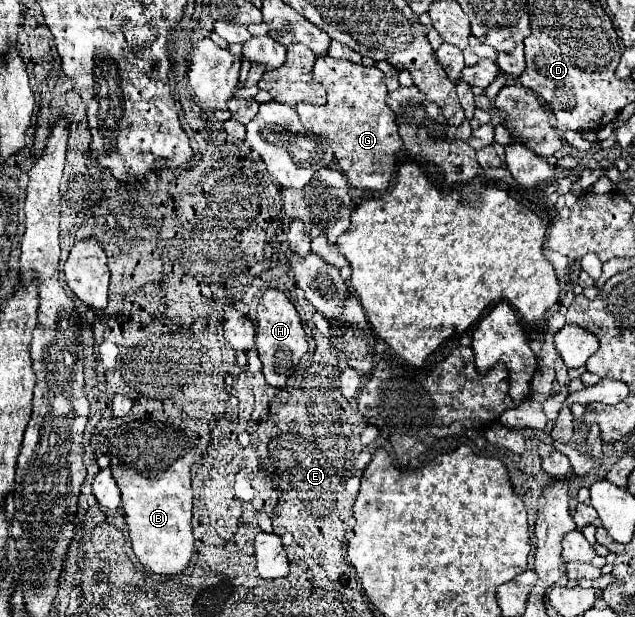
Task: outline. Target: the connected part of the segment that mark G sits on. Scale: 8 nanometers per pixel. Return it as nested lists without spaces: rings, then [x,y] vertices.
[[[319,58],[313,68],[313,78],[327,90],[325,106],[299,104],[297,112],[309,132],[323,136],[353,188],[361,190],[385,190],[395,174],[395,152],[403,146],[395,116],[385,104],[387,86],[383,72],[375,66],[353,64],[335,58]]]

